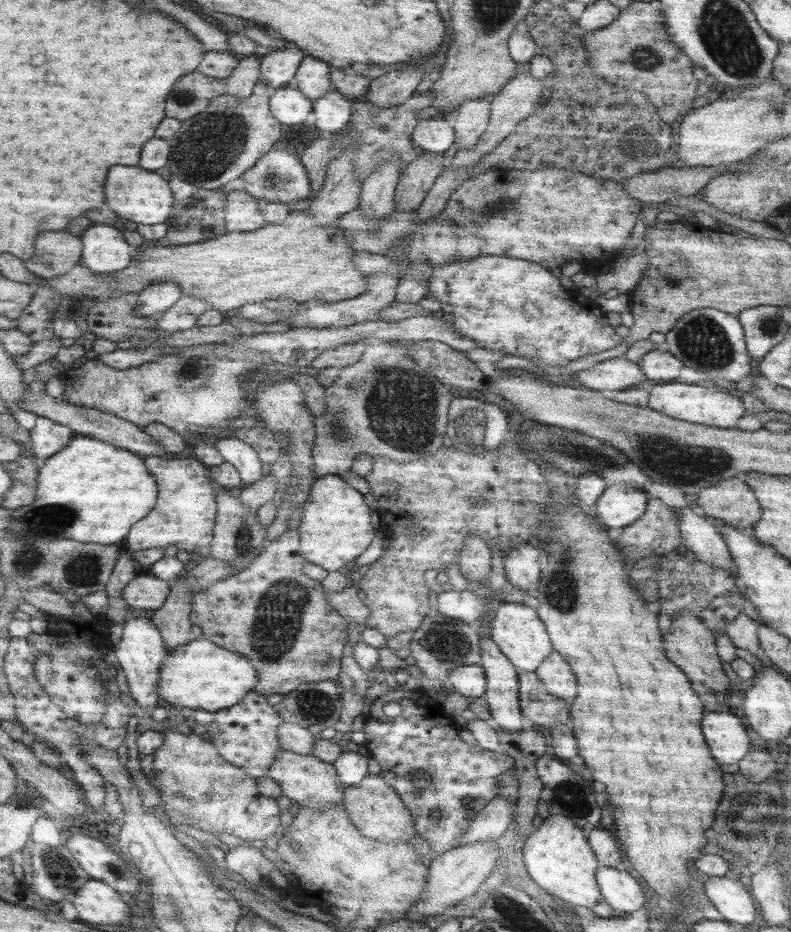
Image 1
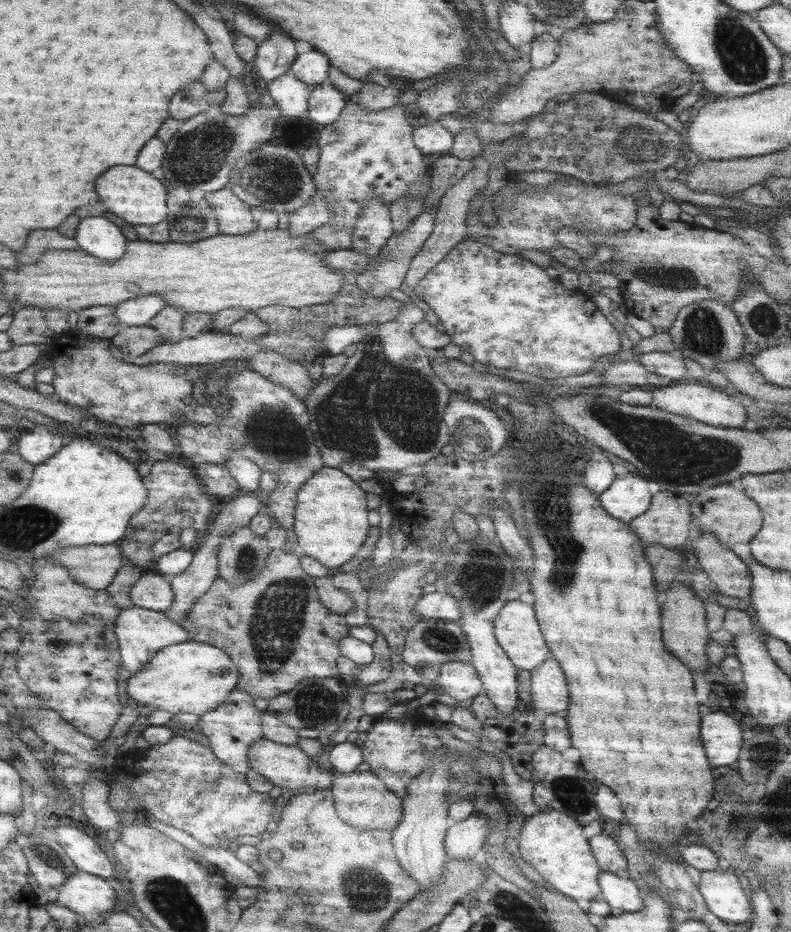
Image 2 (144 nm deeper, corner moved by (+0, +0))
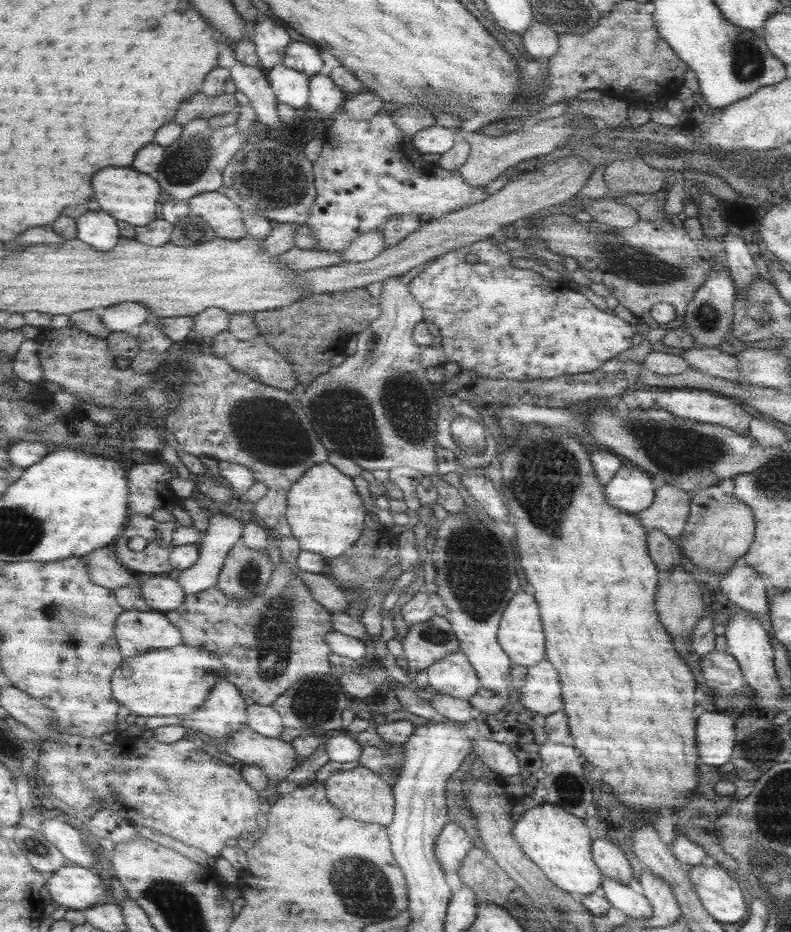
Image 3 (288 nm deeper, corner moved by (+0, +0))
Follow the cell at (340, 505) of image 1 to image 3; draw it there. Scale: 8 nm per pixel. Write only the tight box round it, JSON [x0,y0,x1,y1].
[285,462,365,576]

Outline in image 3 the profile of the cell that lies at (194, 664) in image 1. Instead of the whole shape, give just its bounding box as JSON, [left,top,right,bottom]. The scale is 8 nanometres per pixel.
[111,644,225,718]

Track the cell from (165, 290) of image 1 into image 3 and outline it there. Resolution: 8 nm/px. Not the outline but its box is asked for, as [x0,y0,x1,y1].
[99,304,149,334]

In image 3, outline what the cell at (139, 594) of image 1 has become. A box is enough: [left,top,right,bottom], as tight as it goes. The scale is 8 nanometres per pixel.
[139,576,185,614]

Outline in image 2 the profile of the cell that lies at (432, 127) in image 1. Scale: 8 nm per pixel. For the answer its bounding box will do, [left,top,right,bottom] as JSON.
[413,122,453,154]

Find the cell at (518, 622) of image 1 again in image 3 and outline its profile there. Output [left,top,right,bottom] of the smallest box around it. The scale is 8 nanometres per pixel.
[497,594,545,668]

